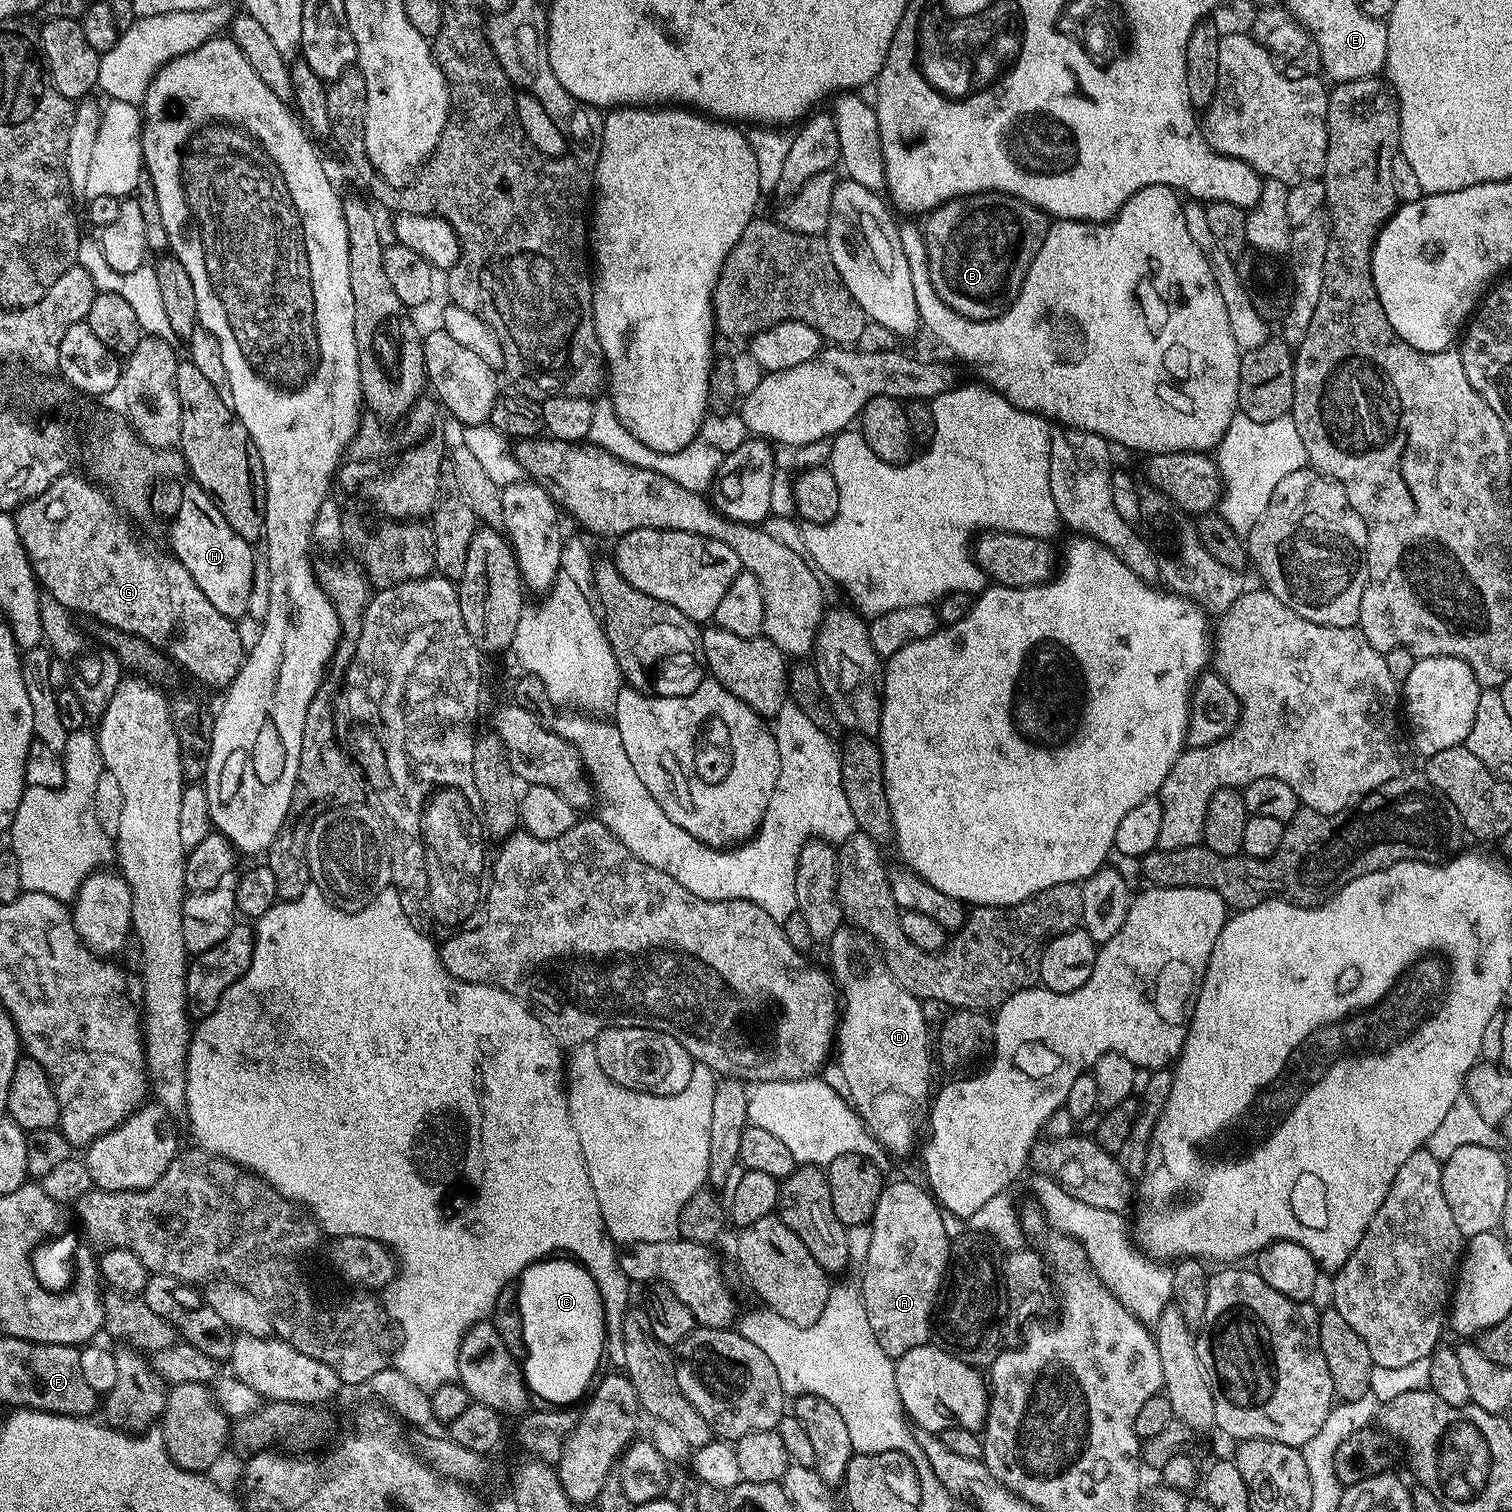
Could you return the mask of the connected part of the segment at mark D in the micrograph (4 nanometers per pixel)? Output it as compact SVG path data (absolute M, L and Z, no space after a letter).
M851 926L840 927L831 940L827 941L826 948L832 955L831 975L842 993L842 1011L838 1016L834 1044L838 1049L838 1056L840 1052L838 1065L846 1074L847 1085L850 1086L847 1099L881 1146L893 1157L904 1156L915 1146L916 1131L929 1115L930 1093L933 1091L934 1056L933 1053L932 1056L928 1053L930 1029L923 1020L923 1006L921 1001L909 994L892 977L876 943L860 929Z

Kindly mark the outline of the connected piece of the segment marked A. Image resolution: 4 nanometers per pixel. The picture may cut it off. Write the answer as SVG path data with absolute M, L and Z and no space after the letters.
M912 1180L885 1183L870 1221L873 1233L870 1250L862 1265L864 1277L859 1277L858 1280L867 1321L870 1322L879 1346L893 1358L929 1343L936 1301L950 1263L950 1235L948 1236L948 1228L944 1225L945 1213L935 1199L921 1188Z

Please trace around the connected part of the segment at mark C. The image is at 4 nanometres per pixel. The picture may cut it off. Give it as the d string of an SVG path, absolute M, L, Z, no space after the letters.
M545 1258L543 1260L535 1260L527 1270L518 1278L518 1306L520 1307L520 1330L524 1344L522 1347L522 1367L524 1369L524 1380L528 1383L529 1393L533 1397L536 1396L540 1400L545 1400L548 1406L572 1406L575 1405L576 1392L587 1393L593 1387L594 1381L597 1379L598 1371L596 1367L600 1364L600 1359L606 1356L606 1337L604 1335L604 1307L602 1306L602 1298L598 1294L598 1286L594 1282L594 1278L586 1271L583 1266L572 1258Z

